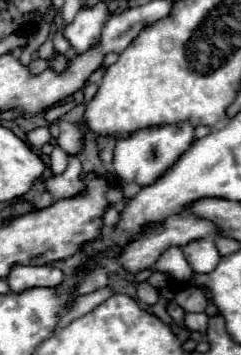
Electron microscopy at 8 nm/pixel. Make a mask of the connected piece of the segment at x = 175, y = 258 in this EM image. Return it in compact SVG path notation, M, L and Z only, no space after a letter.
M169 248L169 250L165 250L159 256L159 260L155 262L155 270L163 272L165 276L169 276L173 280L179 280L179 282L185 282L193 274L193 270L187 264L181 248Z

